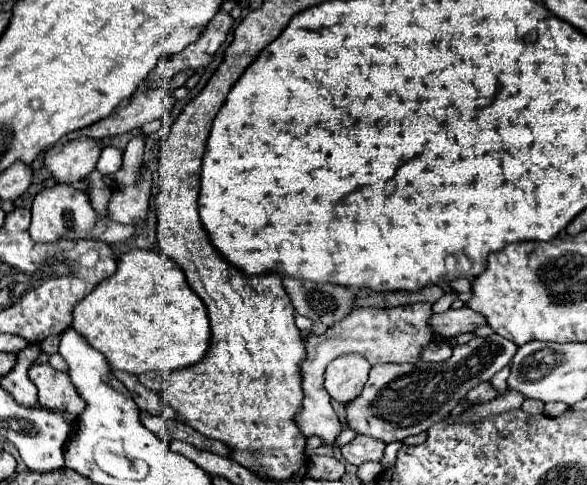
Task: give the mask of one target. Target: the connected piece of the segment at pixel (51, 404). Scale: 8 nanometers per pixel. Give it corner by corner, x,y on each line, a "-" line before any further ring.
31,365
29,377
39,389
41,407
45,407
49,411
69,413
73,417
77,417
85,409
85,403
79,397
79,393
75,391
67,373
57,371
49,365

